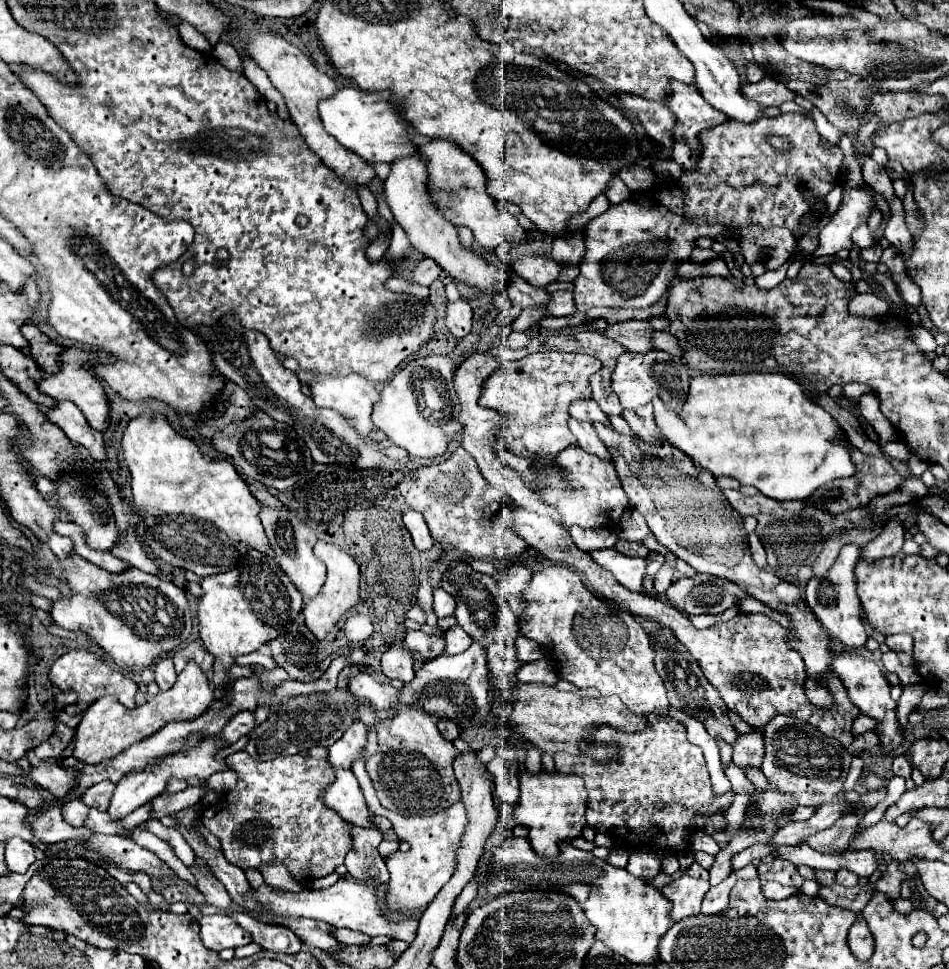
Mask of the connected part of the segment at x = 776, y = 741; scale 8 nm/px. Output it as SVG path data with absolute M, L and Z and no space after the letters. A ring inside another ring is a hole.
M776 715L762 727L762 739L766 747L762 771L774 789L792 795L800 805L812 807L832 801L842 791L854 755L836 739L824 735L794 715Z

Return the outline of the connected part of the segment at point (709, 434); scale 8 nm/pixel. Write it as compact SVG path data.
M704 373L704 375L698 375L698 377L694 377L694 379L690 381L688 397L686 397L686 401L682 403L682 407L680 407L678 413L676 413L674 409L664 409L664 401L658 399L658 397L652 399L652 405L654 405L654 421L656 421L658 429L660 429L660 433L662 433L674 447L678 447L680 451L684 451L684 453L692 459L692 463L694 463L696 467L710 471L716 479L720 479L720 477L732 477L732 479L738 479L740 485L752 485L752 487L756 487L760 493L764 493L766 497L772 497L772 499L778 499L778 501L808 499L808 497L810 497L818 487L822 487L824 483L834 481L834 479L838 479L838 477L852 477L852 475L856 473L856 467L854 467L854 463L852 463L852 459L850 459L850 451L848 451L846 447L840 447L840 445L834 445L834 443L832 443L836 437L842 437L842 435L844 435L842 429L840 429L840 425L836 423L836 419L834 419L830 413L826 413L820 405L814 405L814 403L802 393L802 387L798 385L796 379L786 377L786 375L782 375L782 373L732 373L732 375L728 375L728 373L718 373L718 375L708 375L708 373Z

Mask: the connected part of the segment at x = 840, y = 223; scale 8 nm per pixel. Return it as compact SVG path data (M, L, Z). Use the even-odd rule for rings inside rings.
M846 189L838 213L819 234L819 245L814 256L834 255L844 249L850 250L853 245L852 231L864 225L876 207L874 191Z

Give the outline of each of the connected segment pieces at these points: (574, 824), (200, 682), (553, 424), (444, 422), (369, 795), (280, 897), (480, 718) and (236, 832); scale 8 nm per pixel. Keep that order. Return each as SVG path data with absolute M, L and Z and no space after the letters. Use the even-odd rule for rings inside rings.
M520 771L520 799L514 811L514 821L528 829L528 839L536 853L556 855L558 841L568 841L582 835L586 825L586 801L588 791L580 775L560 771Z
M188 661L182 673L178 673L176 683L168 691L160 691L154 695L150 701L144 705L138 705L134 709L124 707L118 703L112 695L106 695L92 703L76 727L76 743L74 743L74 757L80 759L82 763L96 765L108 757L116 757L120 751L130 747L132 743L140 741L142 737L148 737L156 733L160 727L172 721L188 721L198 715L202 715L212 701L216 699L214 689L210 687L210 681L206 673L196 665L196 661Z
M542 351L526 355L520 361L504 361L482 383L478 403L496 409L504 421L502 443L516 455L558 453L560 443L574 443L574 435L566 427L568 405L574 399L588 399L588 377L600 371L600 361L588 355Z
M436 355L406 363L382 389L380 401L372 411L372 423L382 429L394 445L406 449L414 457L432 459L442 455L448 443L460 433L460 423L456 423L460 405L452 387L456 367L458 363L450 357Z
M372 725L368 729L368 743L364 747L362 757L352 761L352 771L360 783L368 811L390 819L392 829L398 835L398 839L404 839L410 843L410 851L404 853L404 857L388 857L386 859L386 867L390 871L390 883L388 883L388 895L386 895L388 909L390 911L408 911L408 913L420 911L422 913L426 909L426 905L436 897L436 893L444 887L444 883L452 877L452 873L456 869L456 851L462 845L462 835L468 825L466 807L462 801L456 801L448 809L442 809L442 811L428 815L428 817L404 817L404 815L398 815L398 813L384 809L376 797L376 791L374 791L372 781L368 777L368 771L364 767L366 759L372 757L374 753L378 753L378 749L380 749L380 745L378 745L378 735L376 735L376 725Z
M340 879L336 885L328 887L328 889L306 889L300 895L294 893L286 893L286 891L274 891L268 885L262 885L258 889L254 889L256 899L270 907L274 913L280 915L288 915L288 917L308 917L308 919L316 919L316 921L324 921L332 927L346 927L358 933L364 933L368 937L392 937L392 939L400 939L406 941L408 945L412 943L412 939L416 939L416 929L418 929L418 917L406 917L406 919L392 919L390 913L382 911L382 901L380 901L380 891L376 885L368 885L368 883L358 883L358 881L350 881L350 879Z
M478 641L460 655L438 655L416 669L416 677L402 689L404 703L420 707L428 715L448 717L460 729L482 725L490 713L488 707L488 661L486 647Z
M312 747L298 755L270 761L260 761L248 755L248 751L238 751L224 761L228 769L236 771L238 783L224 795L222 802L202 813L201 822L219 839L228 863L242 871L282 863L298 883L330 875L344 863L346 853L352 849L348 823L316 799L320 787L332 779L328 775L326 747Z

